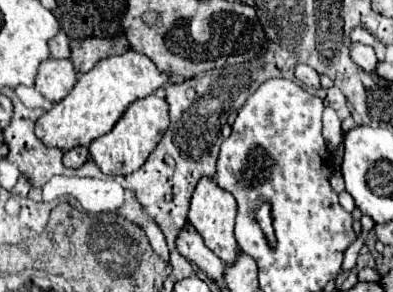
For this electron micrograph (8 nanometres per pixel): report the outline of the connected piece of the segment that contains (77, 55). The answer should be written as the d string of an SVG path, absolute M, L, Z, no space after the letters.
M83 39L83 41L75 41L71 45L71 61L75 67L75 73L87 73L89 69L93 69L95 63L99 63L105 57L111 55L121 55L127 51L127 45L119 43L117 39Z

